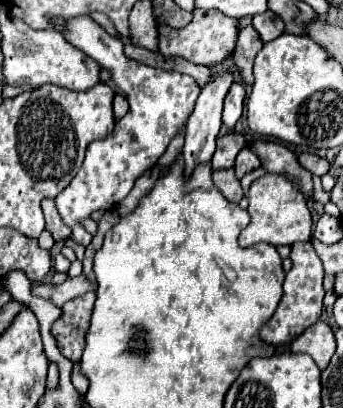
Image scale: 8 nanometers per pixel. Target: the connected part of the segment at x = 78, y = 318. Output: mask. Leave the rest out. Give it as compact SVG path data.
M95 293L79 295L63 305L63 315L51 327L51 335L63 357L71 363L79 363L85 349L85 333L89 329L89 319L95 303Z

